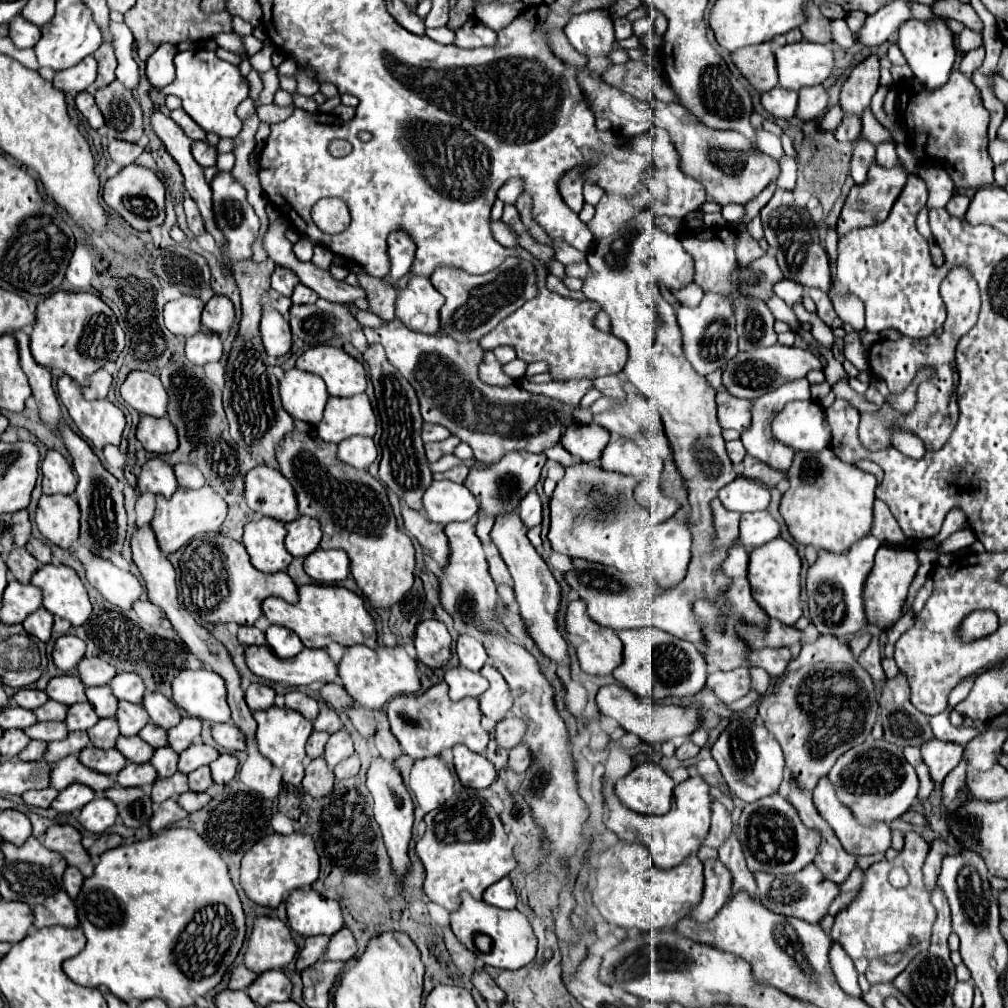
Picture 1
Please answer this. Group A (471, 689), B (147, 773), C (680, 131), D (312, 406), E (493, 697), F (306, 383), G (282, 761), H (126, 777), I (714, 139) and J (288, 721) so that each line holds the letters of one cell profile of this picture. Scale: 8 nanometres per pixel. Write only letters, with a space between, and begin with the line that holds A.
A
B H
C I
D F
E
G J

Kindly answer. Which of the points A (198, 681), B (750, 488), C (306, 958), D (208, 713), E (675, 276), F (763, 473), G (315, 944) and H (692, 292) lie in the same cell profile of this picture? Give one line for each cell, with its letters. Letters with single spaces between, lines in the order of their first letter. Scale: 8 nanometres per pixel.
A D
B
C G
E
F
H

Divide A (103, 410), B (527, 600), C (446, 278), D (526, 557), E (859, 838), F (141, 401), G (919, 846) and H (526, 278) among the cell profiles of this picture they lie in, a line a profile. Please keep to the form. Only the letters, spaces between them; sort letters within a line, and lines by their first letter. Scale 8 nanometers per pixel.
A
B D
C H
E
F
G

